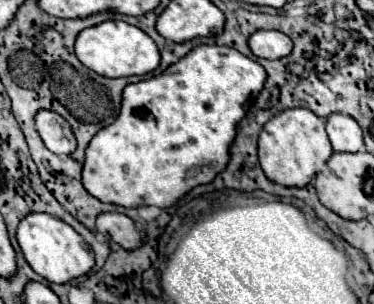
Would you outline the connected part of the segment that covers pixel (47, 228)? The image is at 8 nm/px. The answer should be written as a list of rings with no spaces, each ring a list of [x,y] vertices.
[[[28,213],[28,217],[18,225],[16,239],[28,265],[48,283],[68,283],[70,279],[88,273],[94,265],[90,245],[68,223],[52,217],[50,213]]]

